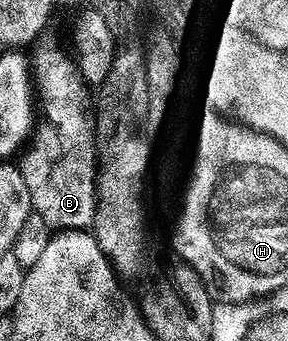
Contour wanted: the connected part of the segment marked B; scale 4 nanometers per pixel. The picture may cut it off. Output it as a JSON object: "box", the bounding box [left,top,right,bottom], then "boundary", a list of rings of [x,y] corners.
{"box":[20,50,99,231],"boundary":[[[42,50],[38,55],[33,55],[32,72],[36,77],[36,86],[40,91],[40,98],[45,101],[46,116],[51,124],[45,126],[36,142],[34,152],[28,153],[20,169],[24,182],[29,188],[31,209],[43,217],[51,230],[81,231],[93,227],[99,212],[98,183],[99,159],[96,145],[96,132],[92,118],[86,114],[88,96],[87,83],[77,71],[75,63],[68,61],[56,50]]]}

